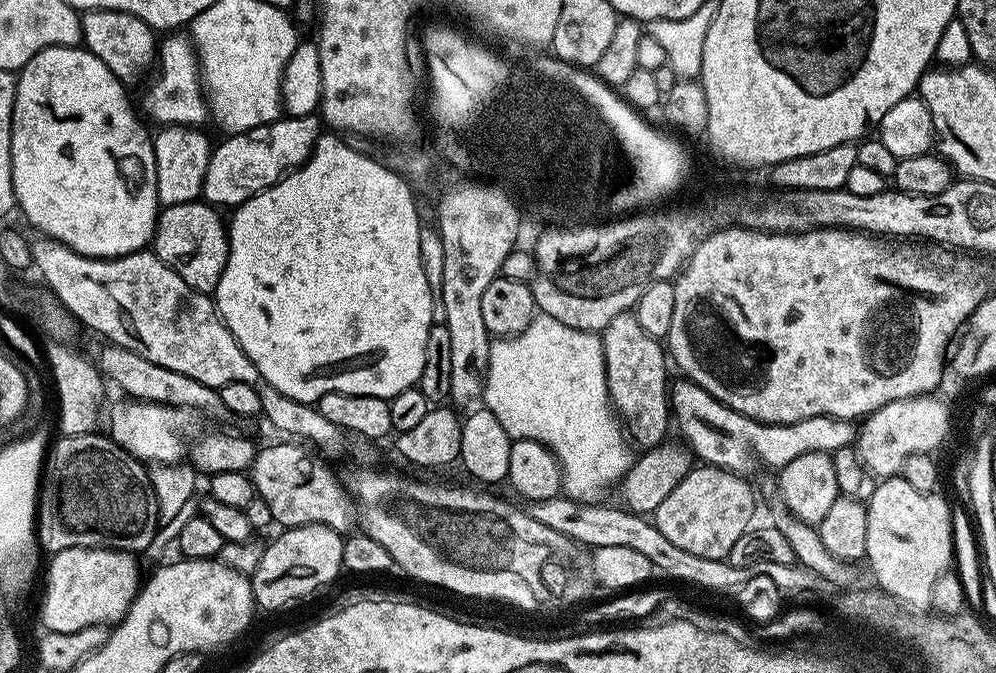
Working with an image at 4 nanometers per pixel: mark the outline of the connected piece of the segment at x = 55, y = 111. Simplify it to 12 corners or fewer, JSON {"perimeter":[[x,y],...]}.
{"perimeter":[[84,46],[19,69],[19,211],[83,256],[147,249],[153,137]]}

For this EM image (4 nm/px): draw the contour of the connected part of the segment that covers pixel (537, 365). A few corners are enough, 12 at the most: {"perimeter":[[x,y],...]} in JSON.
{"perimeter":[[543,314],[488,346],[483,407],[599,501],[634,448],[604,341]]}

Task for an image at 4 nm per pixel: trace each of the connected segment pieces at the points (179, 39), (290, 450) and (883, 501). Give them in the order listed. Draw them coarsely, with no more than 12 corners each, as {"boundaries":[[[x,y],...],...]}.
{"boundaries":[[[187,35],[158,48],[139,107],[157,125],[204,126],[210,109]],[[261,447],[256,495],[281,529],[351,533],[358,509],[323,455]],[[897,474],[866,501],[866,564],[908,610],[954,560],[952,511]]]}

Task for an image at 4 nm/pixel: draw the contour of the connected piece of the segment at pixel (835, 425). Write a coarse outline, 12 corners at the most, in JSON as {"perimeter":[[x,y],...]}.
{"perimeter":[[687,378],[670,412],[697,461],[743,477],[854,440],[851,420],[762,424]]}

